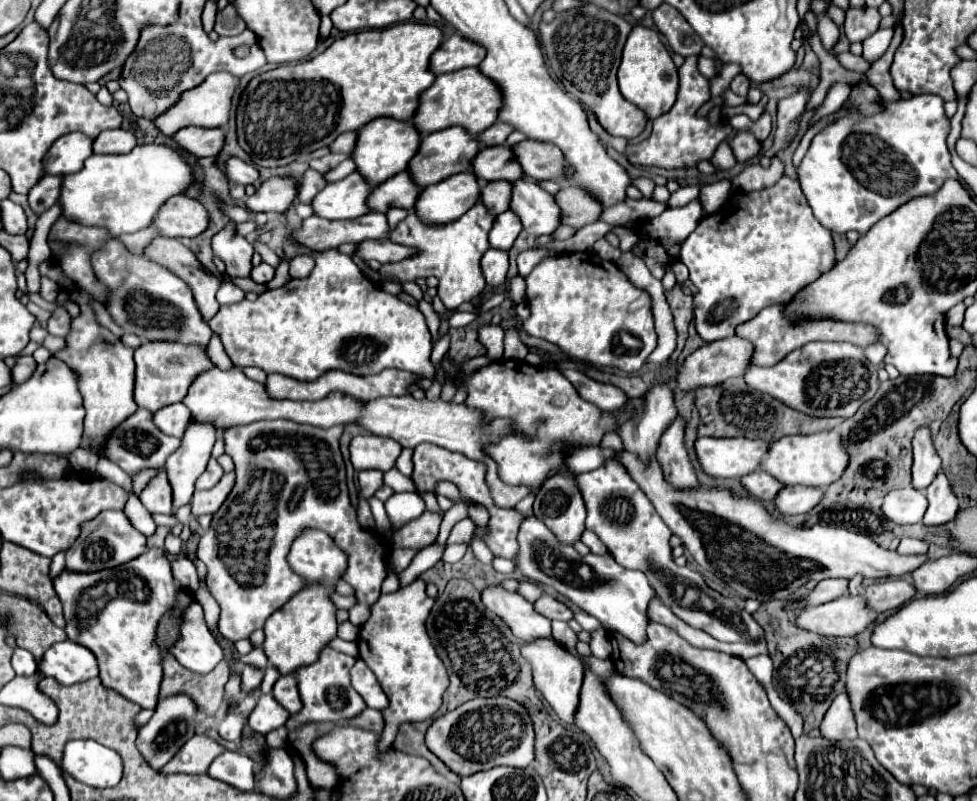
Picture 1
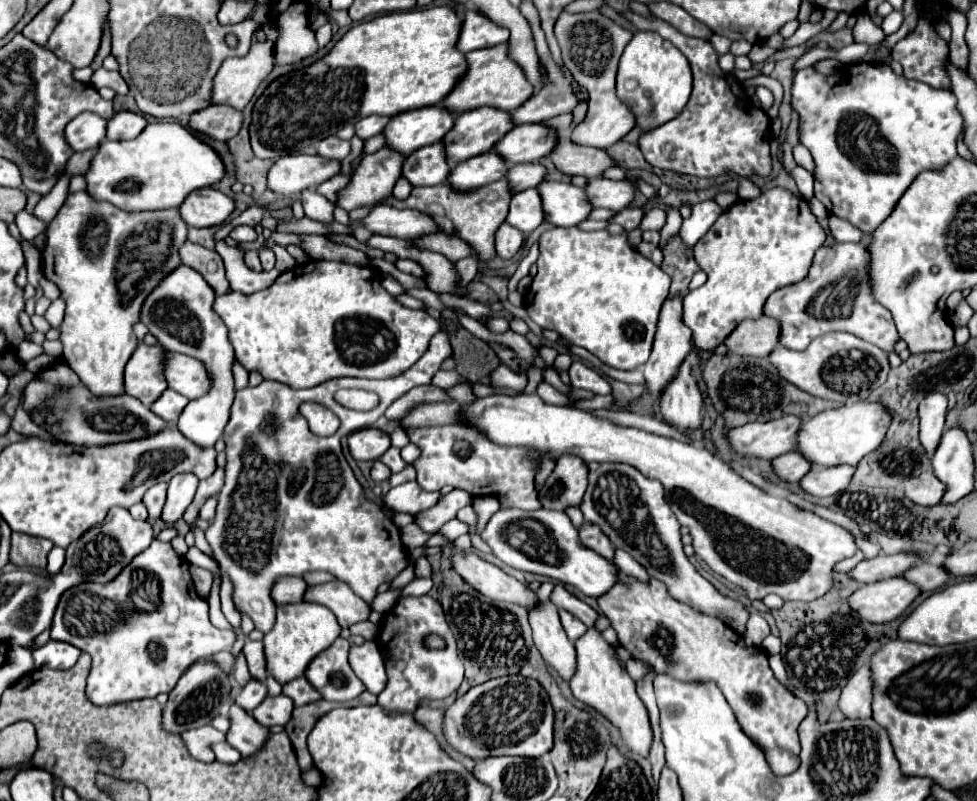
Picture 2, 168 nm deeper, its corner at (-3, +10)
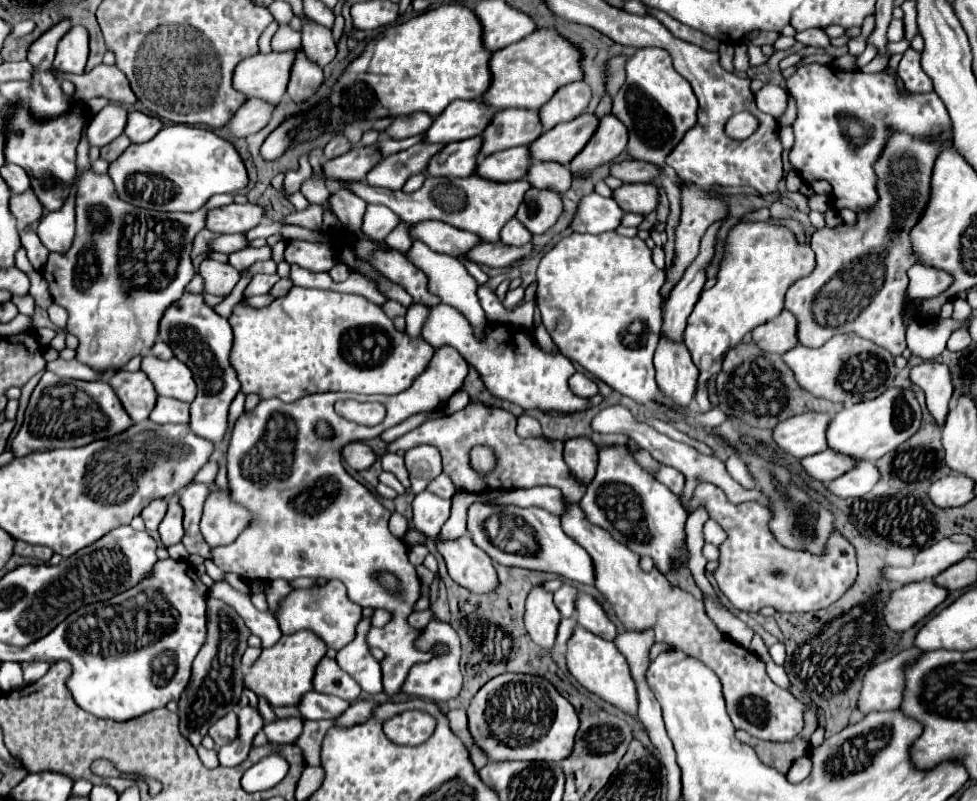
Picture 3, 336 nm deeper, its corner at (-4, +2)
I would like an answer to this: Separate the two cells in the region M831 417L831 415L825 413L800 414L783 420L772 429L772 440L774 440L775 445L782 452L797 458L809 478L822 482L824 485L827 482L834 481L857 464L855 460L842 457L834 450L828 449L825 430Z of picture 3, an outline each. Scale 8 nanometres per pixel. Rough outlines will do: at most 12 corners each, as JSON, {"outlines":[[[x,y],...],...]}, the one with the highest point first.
{"outlines":[[[805,413],[772,429],[798,460],[827,450],[831,415]],[[831,449],[799,462],[809,478],[834,481],[857,464]]]}

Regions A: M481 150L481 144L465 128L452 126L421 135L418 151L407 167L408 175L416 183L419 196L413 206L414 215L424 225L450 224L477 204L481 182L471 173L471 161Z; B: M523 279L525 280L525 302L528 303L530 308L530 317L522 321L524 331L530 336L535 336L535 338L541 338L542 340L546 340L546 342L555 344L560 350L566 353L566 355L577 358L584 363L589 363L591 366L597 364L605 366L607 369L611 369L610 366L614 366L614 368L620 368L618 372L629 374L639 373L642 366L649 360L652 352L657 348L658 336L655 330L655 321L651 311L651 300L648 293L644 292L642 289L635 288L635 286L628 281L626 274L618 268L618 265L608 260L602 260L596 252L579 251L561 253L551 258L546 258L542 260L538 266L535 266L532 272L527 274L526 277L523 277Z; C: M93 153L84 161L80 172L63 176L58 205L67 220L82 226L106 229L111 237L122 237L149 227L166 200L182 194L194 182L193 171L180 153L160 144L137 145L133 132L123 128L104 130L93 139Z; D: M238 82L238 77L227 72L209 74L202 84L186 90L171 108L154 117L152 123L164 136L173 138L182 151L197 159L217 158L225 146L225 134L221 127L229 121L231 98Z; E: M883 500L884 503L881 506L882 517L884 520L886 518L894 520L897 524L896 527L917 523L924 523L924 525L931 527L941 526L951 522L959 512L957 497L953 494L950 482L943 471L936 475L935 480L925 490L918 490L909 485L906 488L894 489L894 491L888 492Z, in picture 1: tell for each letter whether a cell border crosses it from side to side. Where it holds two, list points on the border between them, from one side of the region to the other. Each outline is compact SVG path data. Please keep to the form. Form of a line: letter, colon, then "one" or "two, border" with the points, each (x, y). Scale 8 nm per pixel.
A: two, border (470, 171), (454, 173), (433, 184), (426, 185), (420, 190)
B: one
C: two, border (137, 145), (126, 153), (92, 153)
D: two, border (220, 128), (189, 125), (182, 127), (171, 137)
E: two, border (925, 490), (927, 505), (921, 522)

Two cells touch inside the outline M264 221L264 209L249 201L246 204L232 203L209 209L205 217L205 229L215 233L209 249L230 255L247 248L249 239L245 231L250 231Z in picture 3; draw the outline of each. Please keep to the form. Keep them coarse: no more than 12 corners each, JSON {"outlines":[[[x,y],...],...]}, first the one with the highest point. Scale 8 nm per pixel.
{"outlines":[[[257,203],[209,209],[205,229],[215,235],[245,234],[264,221]],[[245,234],[215,235],[209,249],[230,255],[248,246]]]}

